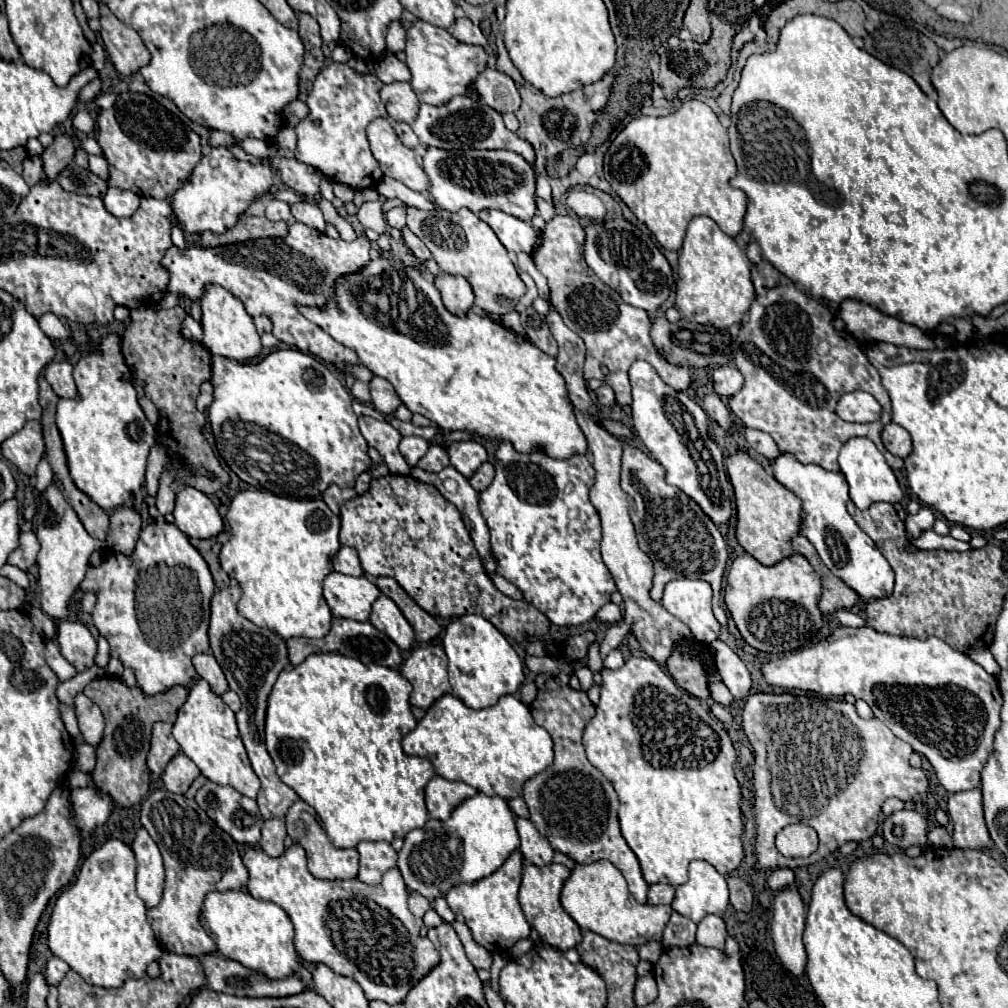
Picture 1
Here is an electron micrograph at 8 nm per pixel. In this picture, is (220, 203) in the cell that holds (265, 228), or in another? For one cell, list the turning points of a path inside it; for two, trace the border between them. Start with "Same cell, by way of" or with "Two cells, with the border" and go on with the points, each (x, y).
Two cells, with the border (201, 234), (204, 234), (206, 231), (217, 234), (225, 233), (236, 225), (238, 219), (245, 214)

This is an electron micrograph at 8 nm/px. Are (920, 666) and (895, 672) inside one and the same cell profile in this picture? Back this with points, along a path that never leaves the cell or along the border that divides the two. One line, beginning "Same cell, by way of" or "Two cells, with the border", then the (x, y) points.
Same cell, by way of (909, 675)

